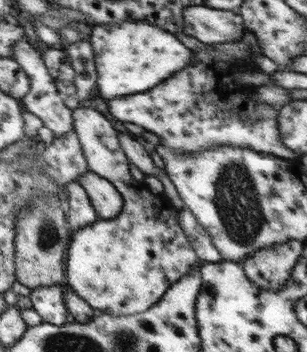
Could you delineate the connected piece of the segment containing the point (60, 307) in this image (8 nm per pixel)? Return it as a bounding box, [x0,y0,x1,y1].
[31,286,67,324]

